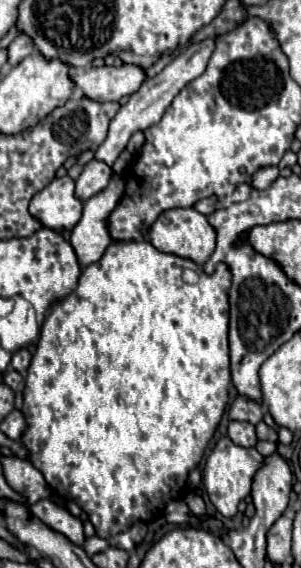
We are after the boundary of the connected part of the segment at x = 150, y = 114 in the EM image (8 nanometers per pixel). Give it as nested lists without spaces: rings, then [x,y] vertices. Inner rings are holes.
[[[212,38],[202,40],[202,42],[198,42],[198,44],[192,44],[192,46],[188,46],[186,52],[182,52],[180,56],[176,56],[160,74],[156,74],[154,78],[148,78],[148,80],[142,84],[142,88],[140,88],[136,94],[132,94],[124,106],[120,106],[118,114],[116,114],[116,116],[112,118],[112,122],[110,122],[108,136],[106,136],[106,140],[98,146],[94,158],[106,162],[108,166],[112,166],[114,160],[118,158],[118,154],[126,148],[130,136],[132,136],[136,130],[146,130],[148,126],[156,124],[156,122],[164,116],[168,104],[172,104],[176,92],[180,92],[180,88],[184,88],[188,82],[192,82],[194,78],[198,78],[198,76],[204,72],[206,64],[208,64],[208,60],[210,60],[212,48],[214,48],[214,40],[212,40]]]

